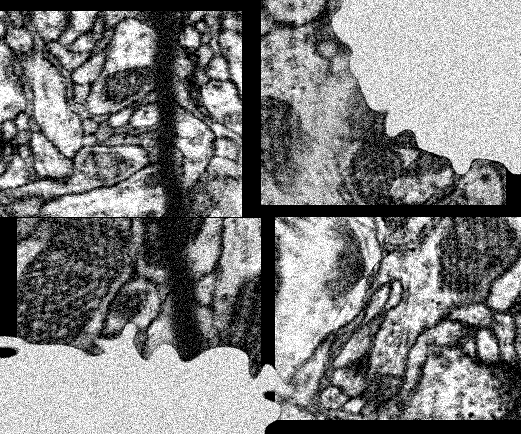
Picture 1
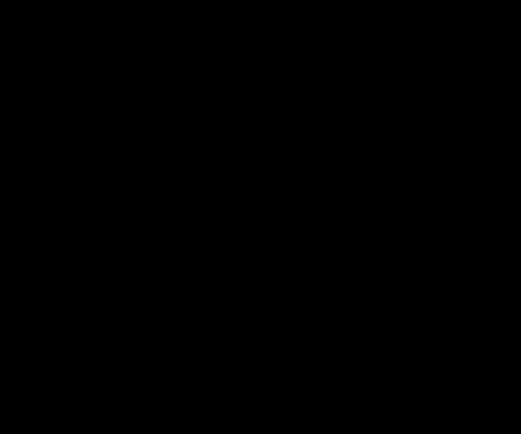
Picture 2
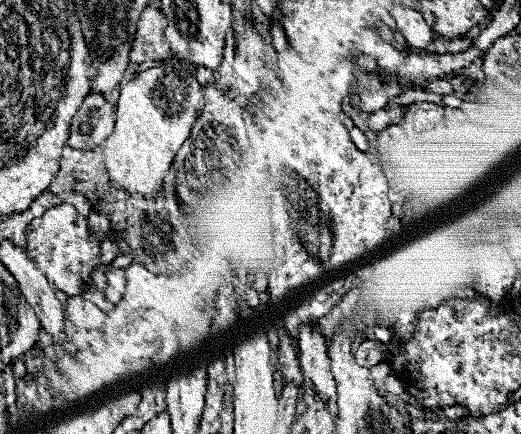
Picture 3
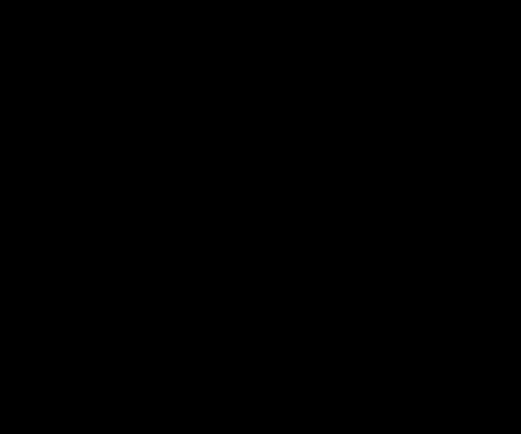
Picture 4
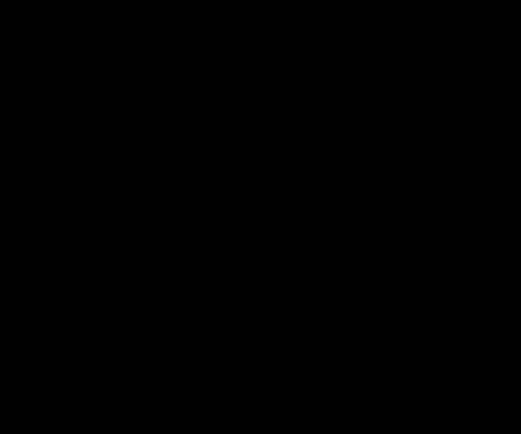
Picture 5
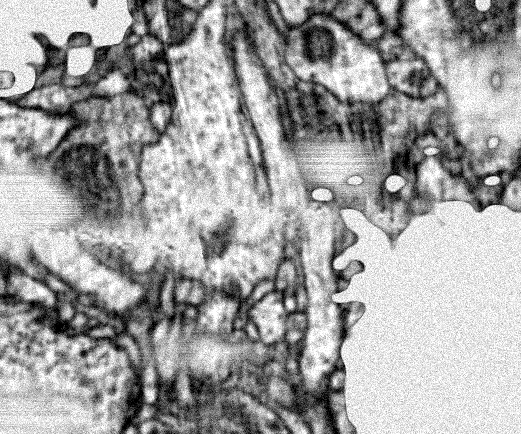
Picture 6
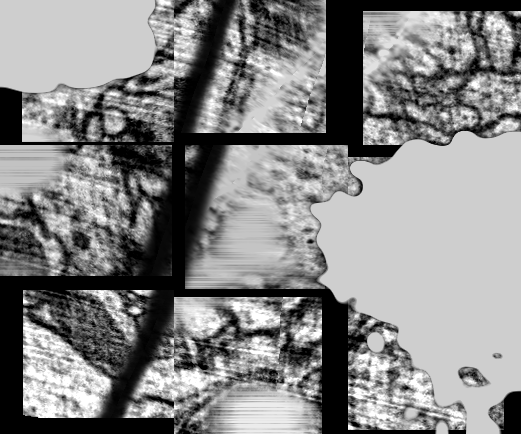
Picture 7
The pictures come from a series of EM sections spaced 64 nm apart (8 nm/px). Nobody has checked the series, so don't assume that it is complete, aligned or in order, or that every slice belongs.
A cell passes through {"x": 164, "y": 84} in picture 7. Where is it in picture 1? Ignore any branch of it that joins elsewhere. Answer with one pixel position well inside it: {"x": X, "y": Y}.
{"x": 137, "y": 304}

